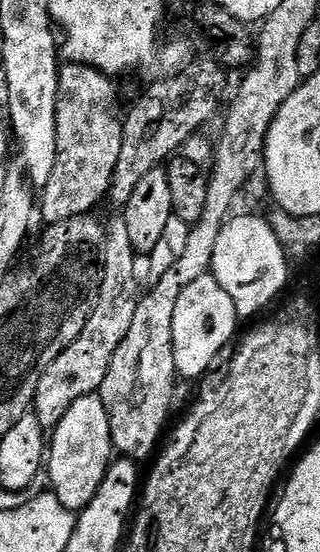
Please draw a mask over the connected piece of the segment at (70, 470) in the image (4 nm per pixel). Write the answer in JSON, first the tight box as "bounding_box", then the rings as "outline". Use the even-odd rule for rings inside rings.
{"bounding_box":[48,393,115,512],"outline":[[[101,393],[80,396],[80,400],[76,400],[68,412],[64,412],[64,420],[60,420],[48,438],[49,489],[58,497],[60,504],[64,504],[64,508],[75,512],[85,510],[96,496],[100,484],[104,484],[115,454],[108,412]]]}

